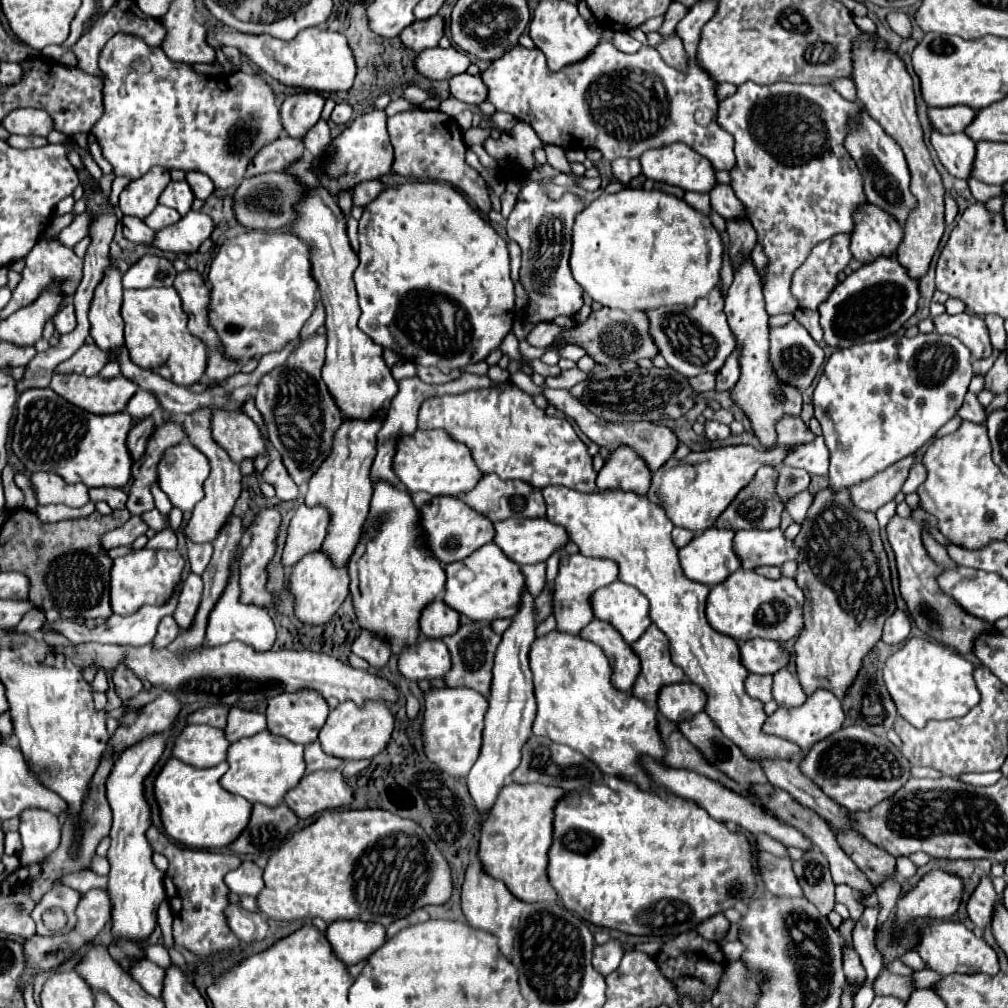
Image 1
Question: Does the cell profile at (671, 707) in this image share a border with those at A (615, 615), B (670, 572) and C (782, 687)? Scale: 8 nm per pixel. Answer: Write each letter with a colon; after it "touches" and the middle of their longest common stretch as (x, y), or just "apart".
A: apart
B: touches (703, 690)
C: apart

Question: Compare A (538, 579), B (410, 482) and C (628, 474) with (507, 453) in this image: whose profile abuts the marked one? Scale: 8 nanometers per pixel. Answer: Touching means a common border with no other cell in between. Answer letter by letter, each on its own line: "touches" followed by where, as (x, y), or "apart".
A: apart
B: touches (459, 442)
C: touches (595, 481)

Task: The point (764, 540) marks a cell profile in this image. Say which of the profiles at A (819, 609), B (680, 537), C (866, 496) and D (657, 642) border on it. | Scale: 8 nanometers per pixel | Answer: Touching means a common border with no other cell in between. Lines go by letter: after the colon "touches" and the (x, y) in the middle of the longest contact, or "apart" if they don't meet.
A: touches (799, 549)
B: apart
C: apart
D: apart

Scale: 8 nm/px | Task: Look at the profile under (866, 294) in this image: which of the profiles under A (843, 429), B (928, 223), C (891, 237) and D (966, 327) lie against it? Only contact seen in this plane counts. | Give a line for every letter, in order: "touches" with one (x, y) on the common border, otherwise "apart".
A: touches (867, 341)
B: touches (906, 268)
C: touches (878, 256)
D: apart

